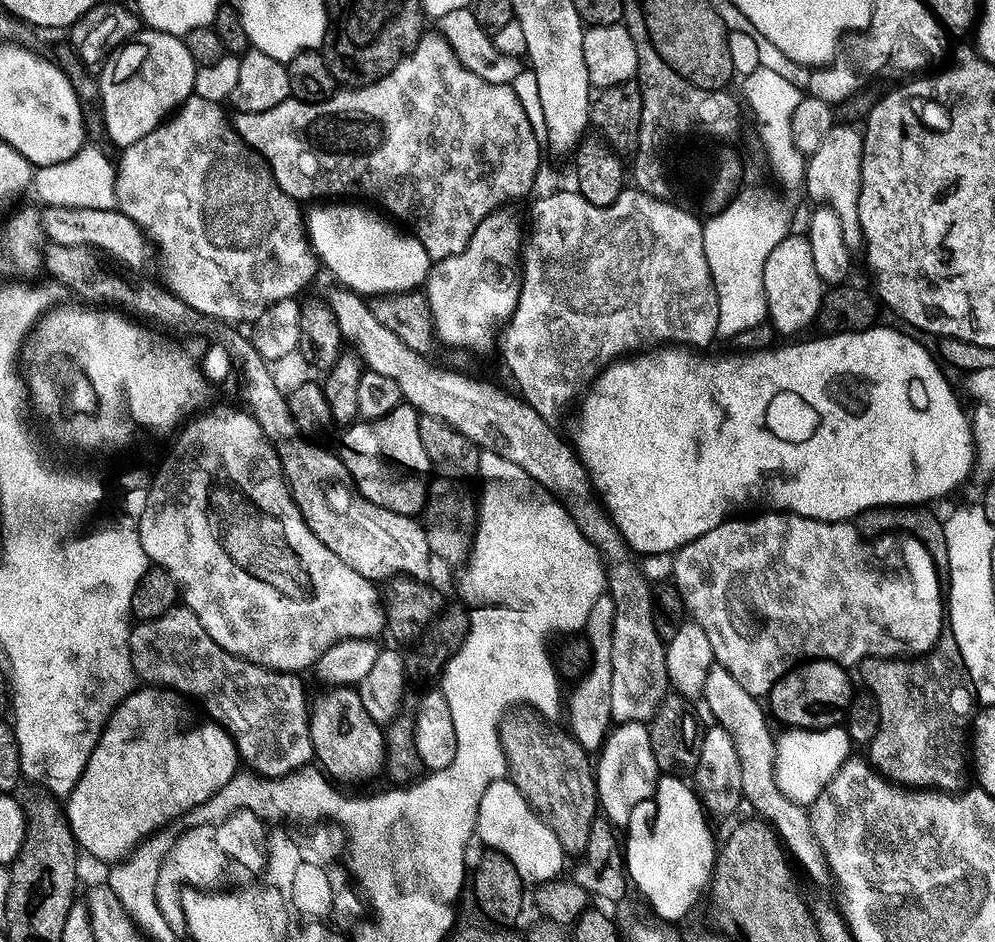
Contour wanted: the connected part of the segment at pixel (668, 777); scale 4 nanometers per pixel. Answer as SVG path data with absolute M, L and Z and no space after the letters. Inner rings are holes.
M664 774L659 777L659 780L656 783L655 795L649 800L641 802L641 804L633 810L632 817L626 825L628 837L625 838L624 836L622 840L624 867L626 869L627 879L630 881L630 884L632 882L633 886L636 887L650 903L652 903L653 910L664 920L680 920L691 910L692 907L695 906L696 899L700 896L700 891L702 891L704 887L707 889L710 881L713 879L714 869L716 867L716 857L718 855L718 840L716 844L715 838L712 837L712 828L708 825L707 818L704 817L704 808L700 805L700 800L696 797L695 790L692 789L686 781L679 780L679 778L684 779L676 774Z

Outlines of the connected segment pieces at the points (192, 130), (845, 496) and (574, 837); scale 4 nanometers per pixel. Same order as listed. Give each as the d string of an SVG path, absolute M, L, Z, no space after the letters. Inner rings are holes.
M193 94L154 130L125 147L119 153L120 161L117 159L114 164L115 207L134 221L155 247L156 244L160 247L169 278L180 283L175 285L176 295L191 305L199 303L201 311L225 324L248 326L275 303L299 297L299 292L315 276L318 261L308 243L301 205L274 182L268 163L245 144L236 133L233 121L224 117L224 110L221 105ZM194 253L226 276L229 282L227 296L208 296L200 302L197 288L184 284L190 274L198 270Z
M873 326L873 327L870 327L870 328L867 328L867 329L865 329L865 330L864 330L864 331L861 331L861 332L844 332L844 333L834 333L834 334L832 334L832 335L825 335L825 334L820 334L820 335L817 335L817 337L818 337L818 338L817 338L817 340L804 340L804 341L802 341L802 342L801 342L801 344L784 344L784 345L782 345L782 346L781 346L781 348L776 348L776 349L774 349L774 350L773 350L773 352L744 352L744 353L742 353L742 354L741 354L741 356L704 356L704 355L708 355L708 354L705 354L705 353L704 353L704 352L703 352L703 351L700 351L700 350L693 350L693 349L691 349L691 348L689 348L689 347L687 347L687 346L656 346L656 347L653 347L653 348L652 348L652 349L651 349L651 350L641 350L641 351L639 351L639 352L637 352L637 353L635 353L635 354L629 354L629 355L627 355L627 356L625 356L625 357L623 357L623 358L621 358L621 359L618 359L618 360L614 360L614 361L612 361L612 363L611 363L611 364L609 364L609 365L608 365L608 367L607 367L607 368L605 368L605 369L604 369L604 371L603 371L603 372L601 372L601 373L600 373L600 375L599 375L599 376L597 376L597 377L596 377L596 379L595 379L595 380L594 380L594 381L593 381L593 382L592 382L592 383L591 383L591 385L590 385L590 387L589 387L589 388L588 388L588 390L587 390L587 391L585 391L585 392L584 392L584 394L583 394L583 396L582 396L582 399L581 399L581 400L580 400L580 401L579 401L579 404L578 404L578 405L580 405L580 433L578 433L578 434L577 434L577 436L576 436L576 442L575 442L575 441L574 441L574 448L575 448L575 451L576 451L576 452L577 452L577 453L578 453L578 457L579 457L579 460L580 460L580 461L581 461L581 463L583 463L583 464L584 464L584 468L585 468L585 469L586 469L586 471L587 471L587 472L588 472L588 474L589 474L589 478L590 478L590 479L591 479L591 480L592 480L592 484L593 484L593 486L594 486L594 488L595 488L595 491L596 491L596 494L597 494L597 497L599 497L599 499L600 499L600 503L601 503L601 504L603 504L603 506L604 506L604 508L606 508L606 509L607 509L607 513L608 513L608 516L609 516L609 518L610 518L610 519L611 519L611 520L612 520L612 523L613 523L613 524L614 524L614 525L615 525L615 531L616 531L616 532L617 532L617 533L618 533L618 536L619 536L619 538L620 538L620 536L621 536L621 538L622 538L622 539L624 539L624 540L625 540L625 542L626 542L626 543L628 543L628 544L629 544L629 546L630 546L630 547L632 547L632 548L633 548L633 550L634 550L634 551L636 551L636 552L640 552L640 553L639 553L639 554L643 554L643 555L644 555L644 556L653 556L653 555L654 555L654 554L662 554L662 553L663 553L663 552L671 552L671 553L673 553L673 554L675 554L675 553L677 553L677 552L679 552L679 551L680 551L680 549L681 549L681 548L684 548L684 547L685 547L685 546L686 546L686 545L687 545L687 544L689 544L689 543L690 543L690 542L694 542L694 538L702 538L702 534L706 534L706 533L707 533L707 532L709 532L709 531L710 531L710 530L714 530L714 526L718 526L718 525L719 525L719 524L721 524L721 522L722 522L722 521L724 521L724 520L726 520L726 519L729 519L729 516L730 516L730 514L732 514L732 513L735 513L735 512L732 512L732 511L734 511L734 510L735 510L735 508L740 508L740 507L742 507L742 506L743 506L743 504L764 504L764 505L760 505L760 506L767 506L767 507L768 507L768 508L769 508L769 509L772 509L772 510L783 510L783 511L785 511L785 512L793 512L793 513L794 513L794 514L798 514L798 515L799 515L799 516L805 516L805 517L806 517L806 518L814 518L814 519L815 519L815 520L825 520L825 521L826 521L826 522L830 522L830 523L831 523L831 524L834 524L834 523L837 523L837 522L848 522L848 521L851 521L851 520L852 520L852 519L853 519L853 518L856 518L856 517L852 517L852 516L856 516L856 515L858 515L858 514L859 514L859 512L864 512L864 511L866 511L866 510L867 510L867 508L872 508L872 509L871 509L871 510L876 510L876 509L879 509L879 508L880 508L880 507L881 507L881 506L924 506L924 505L927 505L927 503L926 503L926 502L927 502L927 500L940 500L940 499L942 499L942 498L943 498L943 496L948 496L948 495L950 495L950 494L951 494L951 492L952 492L952 491L954 491L954 490L955 490L955 488L956 488L956 487L958 487L958 486L959 486L959 484L960 484L960 483L962 483L962 482L963 482L963 480L964 480L964 479L966 479L966 478L967 478L967 476L968 476L968 475L970 475L970 474L971 474L971 475L973 475L973 472L974 472L974 461L975 461L975 459L976 459L976 450L975 450L975 447L974 447L974 445L973 445L973 442L972 442L972 421L971 421L971 419L970 419L970 416L969 416L969 413L967 413L967 414L966 414L966 413L964 413L964 408L963 408L963 406L962 406L962 405L960 405L960 400L959 400L959 398L958 398L958 397L956 397L956 392L955 392L955 390L954 390L954 389L952 389L952 384L951 384L951 382L950 382L950 381L948 381L948 380L947 380L947 378L946 378L946 377L944 377L944 372L945 372L945 369L944 369L944 368L943 368L943 367L941 367L941 365L940 365L940 364L939 364L939 363L938 363L938 360L937 360L937 357L936 357L936 356L935 356L935 355L933 355L933 353L932 353L932 356L933 356L933 357L932 357L932 356L931 356L931 354L930 354L930 353L928 353L928 352L927 352L927 350L926 350L926 349L924 349L924 348L923 348L923 346L922 346L922 345L920 345L920 344L919 344L919 342L918 342L918 341L916 341L916 340L915 340L915 338L916 338L916 339L917 339L917 337L916 337L916 336L915 336L915 335L912 335L912 334L909 334L909 333L908 333L908 332L907 332L907 331L904 331L904 332L899 332L899 330L898 330L898 329L896 329L896 328L880 328L880 326Z
M524 706L512 710L500 721L500 741L508 759L511 779L547 822L569 857L587 850L591 824L598 817L596 777L591 771L568 772L568 748L577 747L576 737L551 728L539 712Z

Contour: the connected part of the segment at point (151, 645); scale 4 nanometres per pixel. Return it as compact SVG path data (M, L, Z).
M183 606L174 607L166 614L162 614L153 620L139 621L128 636L128 649L132 659L133 673L139 679L141 676L144 679L142 681L145 685L169 689L181 697L196 696L197 702L209 712L207 715L213 721L220 724L228 732L234 743L236 743L237 754L245 769L251 770L257 776L288 776L291 772L296 772L300 768L307 768L313 763L312 739L310 738L310 726L308 725L310 719L310 696L308 700L307 694L304 693L304 684L300 681L303 679L299 675L293 672L276 672L272 668L263 668L260 664L252 664L248 660L243 660L241 656L235 656L226 650L222 650L222 646L218 646L218 642L214 642L214 638L210 638L210 634L206 634L206 626L202 626L202 622L198 622L195 614L189 608Z

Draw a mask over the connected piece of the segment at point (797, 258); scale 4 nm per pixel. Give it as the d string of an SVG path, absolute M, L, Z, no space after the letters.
M796 232L789 234L782 242L774 246L770 255L766 258L766 264L763 267L763 290L764 297L767 300L769 323L782 334L794 334L809 326L815 321L816 315L821 306L824 293L824 285L820 280L814 265L812 257L812 248L805 235L796 235Z

